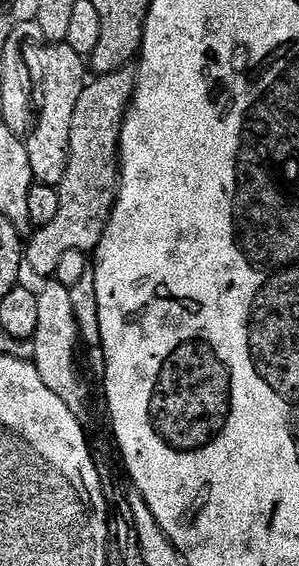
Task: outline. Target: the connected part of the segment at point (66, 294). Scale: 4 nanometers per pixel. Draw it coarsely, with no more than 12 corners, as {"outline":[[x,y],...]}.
{"outline":[[73,289],[38,292],[34,363],[71,412],[88,392],[76,365],[80,324]]}

